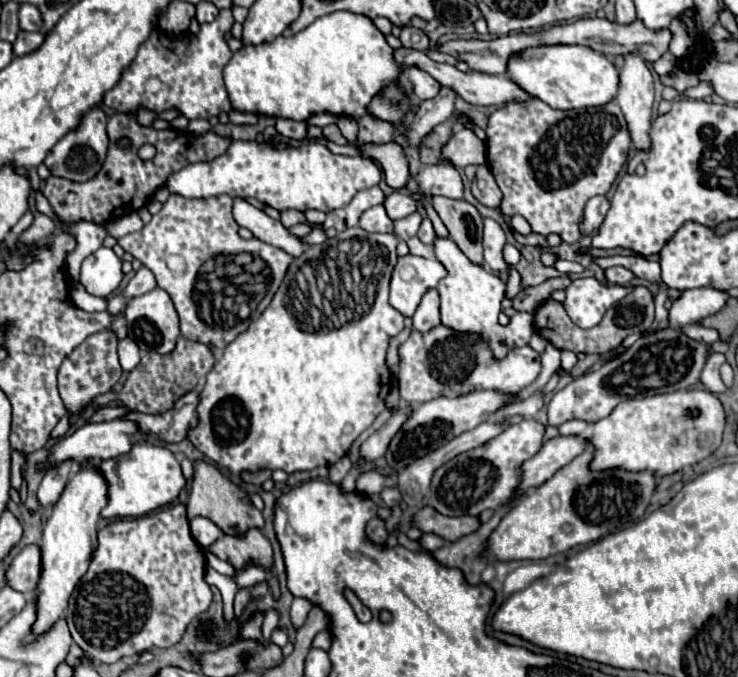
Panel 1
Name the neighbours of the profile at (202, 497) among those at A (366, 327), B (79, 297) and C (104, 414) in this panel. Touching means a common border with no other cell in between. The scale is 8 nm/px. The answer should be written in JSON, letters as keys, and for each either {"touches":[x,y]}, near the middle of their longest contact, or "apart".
{"A":{"touches":[213,463]},"B":"apart","C":"apart"}

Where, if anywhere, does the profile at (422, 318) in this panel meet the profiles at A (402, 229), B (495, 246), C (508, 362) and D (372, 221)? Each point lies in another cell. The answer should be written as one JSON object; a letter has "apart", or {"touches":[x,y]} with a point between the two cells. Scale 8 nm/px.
{"A":"apart","B":"apart","C":{"touches":[426,330]},"D":"apart"}

